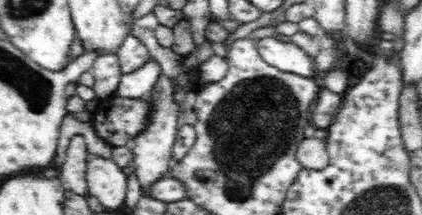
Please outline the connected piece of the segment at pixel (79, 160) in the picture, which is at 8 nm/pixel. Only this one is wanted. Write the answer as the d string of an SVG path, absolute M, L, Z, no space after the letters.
M75 135L66 150L66 158L61 168L60 182L66 191L74 192L87 198L90 195L86 181L87 153L85 139Z

